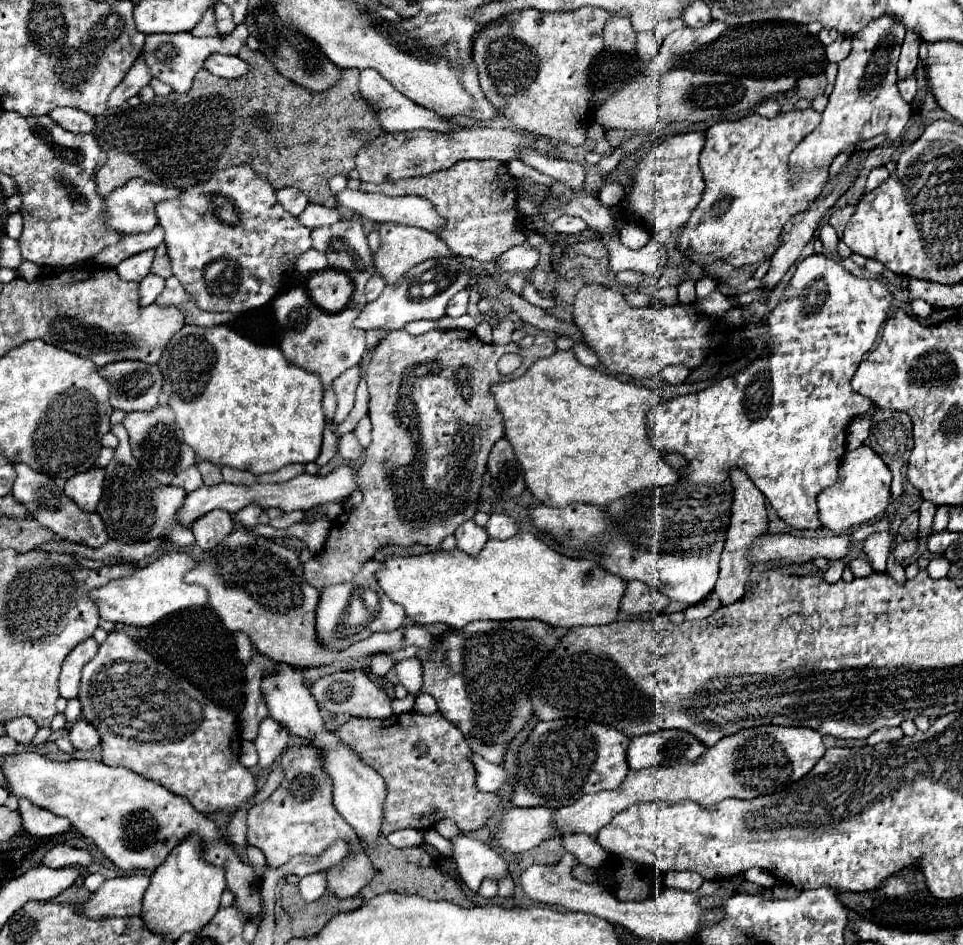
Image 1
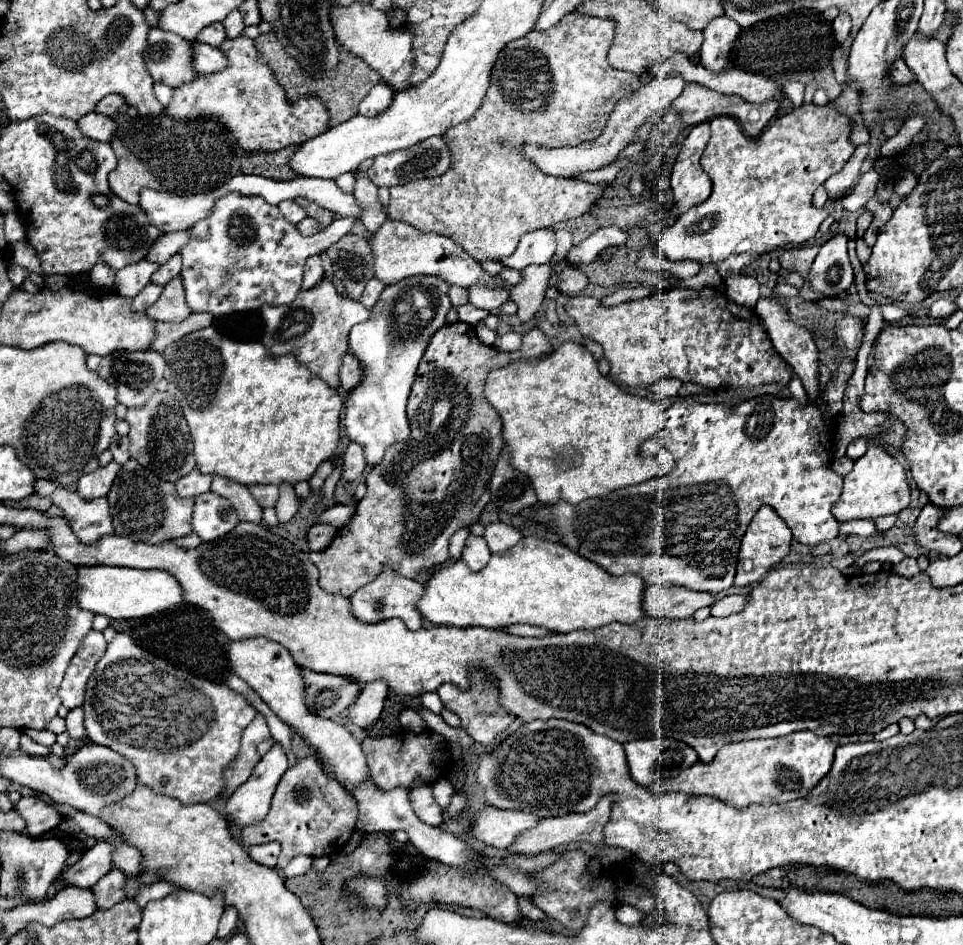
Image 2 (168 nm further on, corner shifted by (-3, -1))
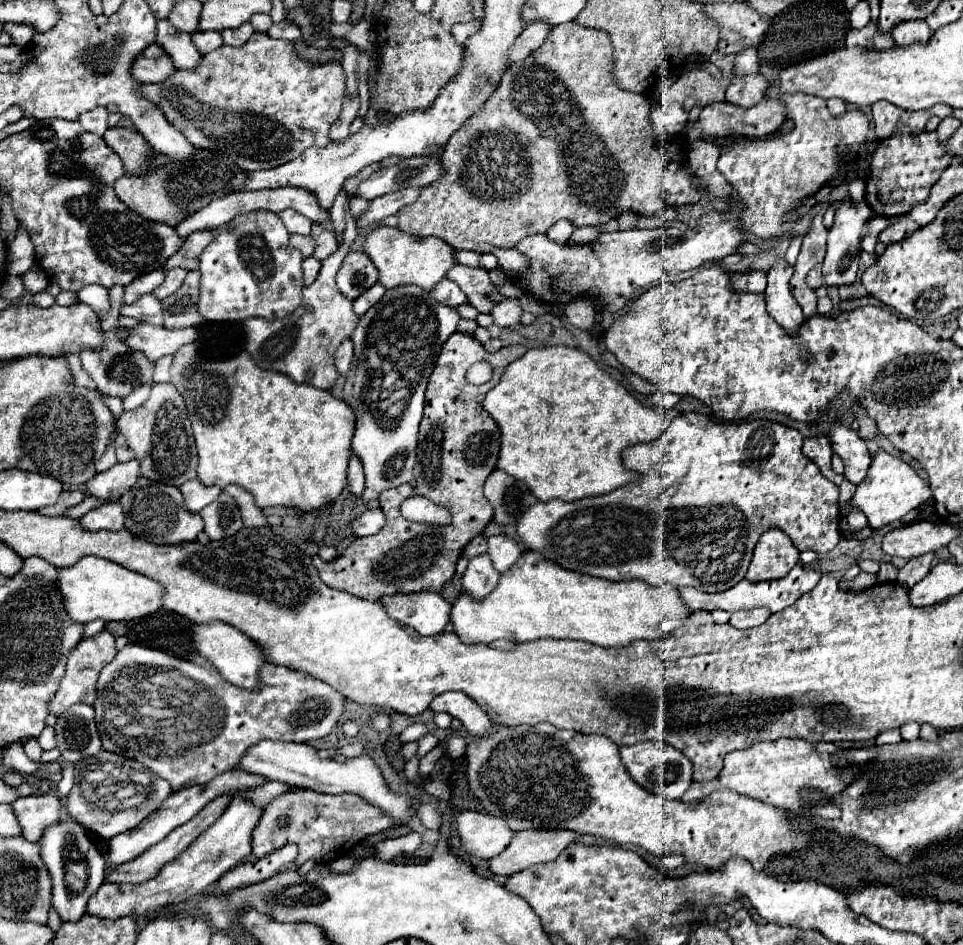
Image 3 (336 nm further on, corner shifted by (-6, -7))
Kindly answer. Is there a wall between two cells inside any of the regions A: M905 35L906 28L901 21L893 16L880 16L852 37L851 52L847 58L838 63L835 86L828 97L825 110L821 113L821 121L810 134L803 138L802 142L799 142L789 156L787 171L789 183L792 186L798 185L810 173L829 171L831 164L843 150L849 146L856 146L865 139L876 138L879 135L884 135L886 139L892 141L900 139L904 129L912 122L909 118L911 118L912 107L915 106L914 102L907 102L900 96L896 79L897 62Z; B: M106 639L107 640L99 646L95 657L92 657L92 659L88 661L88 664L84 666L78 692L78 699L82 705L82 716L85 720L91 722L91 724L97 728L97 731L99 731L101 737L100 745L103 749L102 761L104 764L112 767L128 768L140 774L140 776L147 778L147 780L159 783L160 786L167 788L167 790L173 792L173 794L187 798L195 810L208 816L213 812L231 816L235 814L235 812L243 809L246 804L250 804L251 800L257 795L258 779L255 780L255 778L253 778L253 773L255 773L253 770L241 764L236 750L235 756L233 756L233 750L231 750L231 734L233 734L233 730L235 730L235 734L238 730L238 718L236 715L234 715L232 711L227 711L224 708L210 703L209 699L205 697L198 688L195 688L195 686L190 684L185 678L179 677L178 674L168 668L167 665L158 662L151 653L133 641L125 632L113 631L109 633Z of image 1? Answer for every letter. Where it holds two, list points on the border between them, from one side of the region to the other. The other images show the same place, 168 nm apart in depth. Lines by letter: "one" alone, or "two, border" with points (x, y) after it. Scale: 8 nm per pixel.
A: one
B: one

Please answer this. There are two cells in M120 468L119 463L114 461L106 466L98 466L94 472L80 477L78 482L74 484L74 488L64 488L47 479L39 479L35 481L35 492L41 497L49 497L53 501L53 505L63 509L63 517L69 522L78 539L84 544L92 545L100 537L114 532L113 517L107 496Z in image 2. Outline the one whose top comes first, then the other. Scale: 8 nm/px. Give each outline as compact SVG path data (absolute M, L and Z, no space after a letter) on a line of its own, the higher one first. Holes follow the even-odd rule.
M112 461L106 466L98 466L94 472L80 477L74 484L75 492L82 499L93 500L108 496L114 480L118 476L121 466Z
M47 479L35 481L35 492L41 497L49 497L53 505L63 509L63 517L82 543L92 545L100 537L114 532L107 497L82 499L74 488L57 486Z

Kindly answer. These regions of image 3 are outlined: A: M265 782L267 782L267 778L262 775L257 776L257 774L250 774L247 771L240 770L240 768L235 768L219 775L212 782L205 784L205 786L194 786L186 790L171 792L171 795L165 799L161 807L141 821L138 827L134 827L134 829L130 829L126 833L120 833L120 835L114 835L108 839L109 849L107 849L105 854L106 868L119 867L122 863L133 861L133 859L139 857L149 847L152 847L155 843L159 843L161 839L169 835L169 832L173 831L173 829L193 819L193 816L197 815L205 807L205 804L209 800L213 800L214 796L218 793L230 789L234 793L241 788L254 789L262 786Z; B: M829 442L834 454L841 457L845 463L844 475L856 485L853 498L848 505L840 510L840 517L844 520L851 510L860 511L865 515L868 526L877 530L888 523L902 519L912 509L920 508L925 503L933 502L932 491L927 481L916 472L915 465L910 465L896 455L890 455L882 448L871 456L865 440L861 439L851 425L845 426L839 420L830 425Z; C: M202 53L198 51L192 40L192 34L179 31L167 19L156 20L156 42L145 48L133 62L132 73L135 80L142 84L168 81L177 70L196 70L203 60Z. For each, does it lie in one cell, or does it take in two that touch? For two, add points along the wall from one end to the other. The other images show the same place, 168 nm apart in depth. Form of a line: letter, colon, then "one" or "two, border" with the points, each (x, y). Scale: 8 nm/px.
A: one
B: two, border (872, 456), (865, 476), (856, 486)
C: two, border (155, 42), (160, 44), (177, 69)

